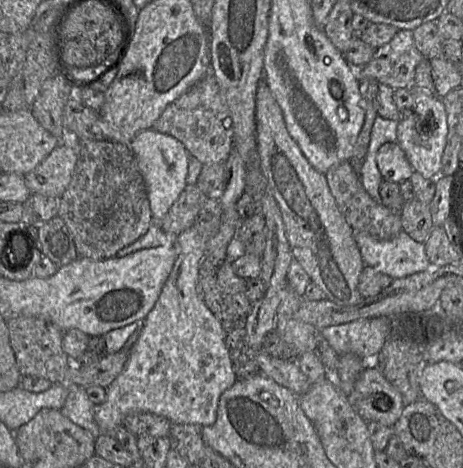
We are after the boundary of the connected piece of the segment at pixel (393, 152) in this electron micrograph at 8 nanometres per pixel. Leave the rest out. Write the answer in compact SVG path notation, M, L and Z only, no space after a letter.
M397 142L383 144L377 153L376 162L383 179L390 182L409 180L414 172Z

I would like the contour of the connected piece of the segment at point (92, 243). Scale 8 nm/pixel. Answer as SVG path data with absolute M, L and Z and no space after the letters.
M71 139L77 162L71 181L59 198L58 216L67 225L79 257L103 260L144 235L154 222L143 177L129 143L112 140Z

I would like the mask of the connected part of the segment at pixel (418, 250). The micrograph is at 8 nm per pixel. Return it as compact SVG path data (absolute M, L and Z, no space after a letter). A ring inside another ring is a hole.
M355 230L354 237L365 265L393 279L404 278L431 267L425 243L415 241L404 230L391 240L380 240L367 232Z

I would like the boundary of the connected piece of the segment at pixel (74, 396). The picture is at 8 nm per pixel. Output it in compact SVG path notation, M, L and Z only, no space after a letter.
M74 383L69 384L69 391L61 413L74 424L89 431L96 439L101 431L95 421L95 405L86 393L86 387Z

